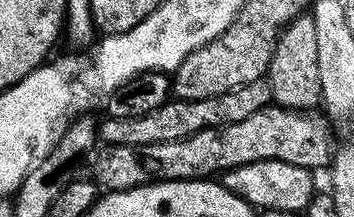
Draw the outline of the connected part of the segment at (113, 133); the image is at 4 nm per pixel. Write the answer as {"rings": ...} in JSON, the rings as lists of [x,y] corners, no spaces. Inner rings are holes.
{"rings":[[[265,78],[251,80],[251,84],[243,84],[231,92],[223,92],[219,96],[207,96],[203,100],[183,100],[174,97],[163,103],[155,112],[147,112],[144,116],[134,118],[102,117],[99,122],[99,138],[105,146],[122,146],[131,144],[167,144],[167,140],[183,140],[187,136],[195,136],[195,132],[203,132],[203,128],[215,128],[236,124],[238,120],[247,120],[251,112],[259,112],[259,108],[273,102],[271,88]]]}

